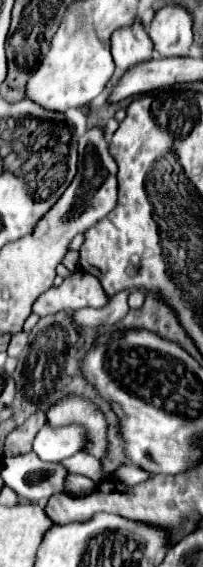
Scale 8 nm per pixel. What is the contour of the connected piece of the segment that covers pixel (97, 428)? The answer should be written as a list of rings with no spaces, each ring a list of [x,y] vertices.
[[[73,396],[73,398],[65,398],[61,404],[53,406],[47,412],[47,420],[53,428],[57,426],[69,426],[69,424],[77,424],[85,428],[85,444],[83,444],[83,452],[101,458],[105,454],[105,436],[107,436],[107,422],[105,416],[101,414],[101,410],[97,406],[93,406],[91,402]]]

